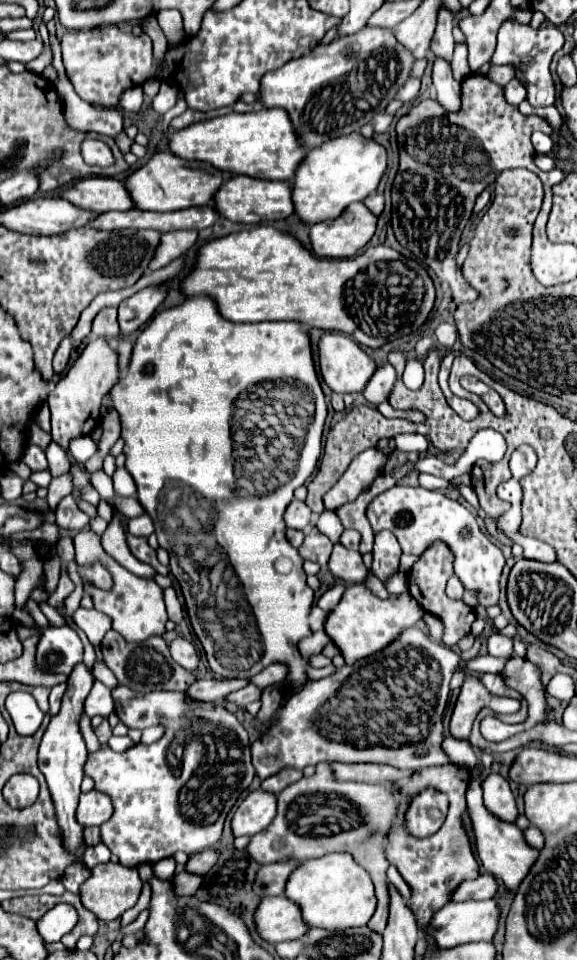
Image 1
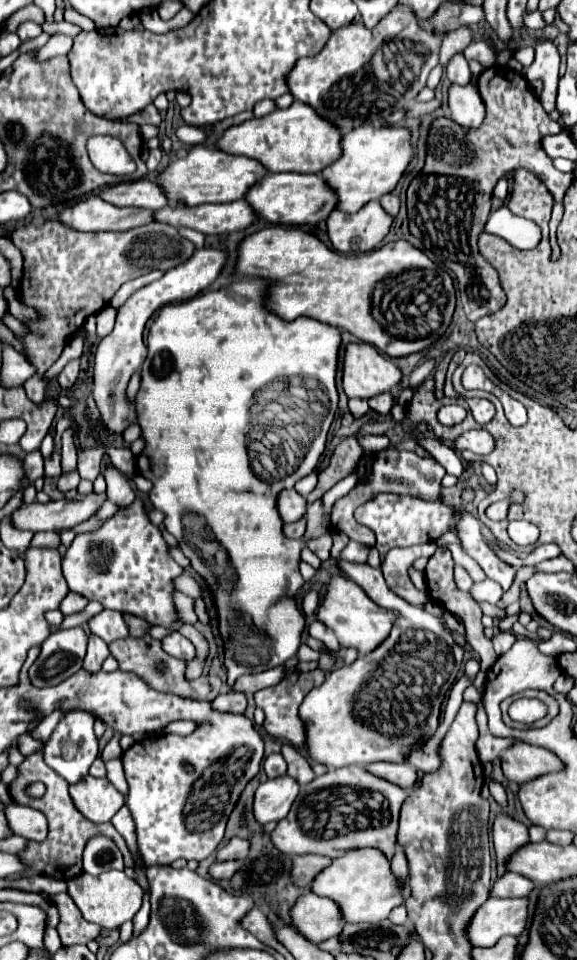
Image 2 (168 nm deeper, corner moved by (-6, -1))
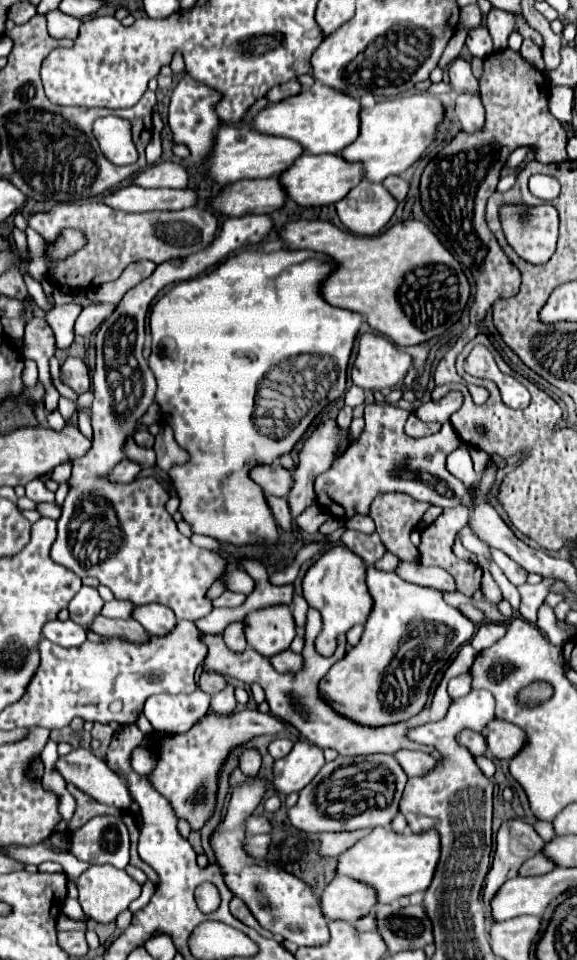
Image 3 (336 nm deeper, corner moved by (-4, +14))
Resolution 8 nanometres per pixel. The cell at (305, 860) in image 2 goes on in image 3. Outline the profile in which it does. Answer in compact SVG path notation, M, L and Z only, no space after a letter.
M368 830L362 832L338 832L338 834L320 834L320 846L318 846L318 854L320 856L330 856L336 858L340 856L340 852L348 850L356 840L364 838L368 834Z

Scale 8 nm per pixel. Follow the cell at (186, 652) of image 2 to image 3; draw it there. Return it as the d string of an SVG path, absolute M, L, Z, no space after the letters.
M146 604L144 608L138 606L132 616L154 636L166 636L176 626L174 612L160 604Z

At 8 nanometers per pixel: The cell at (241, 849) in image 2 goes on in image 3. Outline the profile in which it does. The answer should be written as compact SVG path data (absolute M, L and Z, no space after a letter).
M250 816L246 820L246 834L268 834L270 822L264 816Z

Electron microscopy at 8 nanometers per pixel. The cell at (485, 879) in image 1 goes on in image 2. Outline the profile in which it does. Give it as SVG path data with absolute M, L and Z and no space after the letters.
M508 873L496 879L490 895L492 897L526 897L534 889L534 883L518 873Z

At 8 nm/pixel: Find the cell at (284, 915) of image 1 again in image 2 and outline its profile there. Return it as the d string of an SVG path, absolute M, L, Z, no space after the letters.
M302 895L292 909L292 925L302 931L312 943L322 943L338 937L344 927L342 911L332 899L320 895Z

